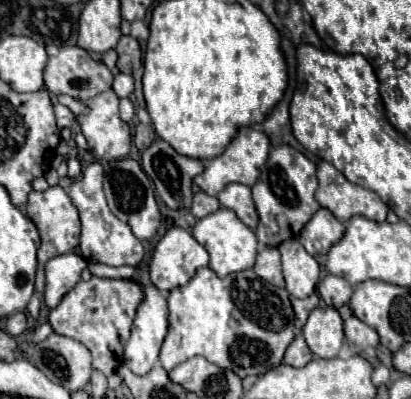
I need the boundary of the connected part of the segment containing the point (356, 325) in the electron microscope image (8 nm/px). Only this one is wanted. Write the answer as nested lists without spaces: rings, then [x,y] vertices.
[[[351,315],[345,321],[345,341],[353,351],[361,353],[367,347],[377,347],[379,345],[379,335],[373,327],[365,325],[361,319]]]

